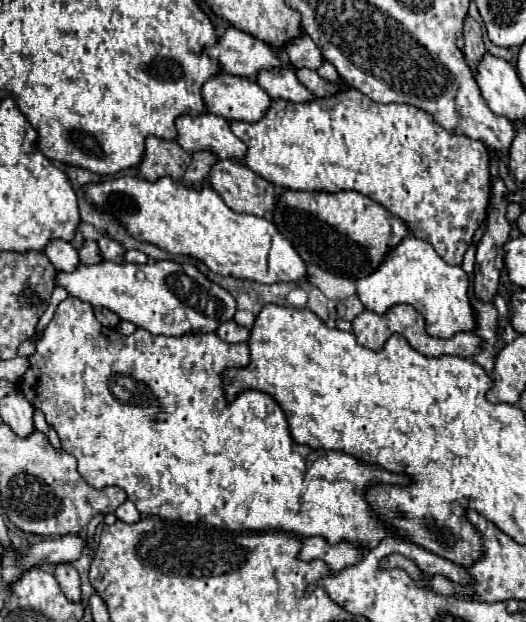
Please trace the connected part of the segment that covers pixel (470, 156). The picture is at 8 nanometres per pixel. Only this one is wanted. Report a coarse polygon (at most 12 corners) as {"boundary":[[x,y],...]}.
{"boundary":[[356,89],[232,121],[244,165],[358,191],[462,265],[490,155]]}

